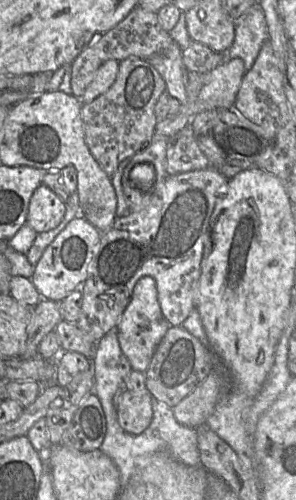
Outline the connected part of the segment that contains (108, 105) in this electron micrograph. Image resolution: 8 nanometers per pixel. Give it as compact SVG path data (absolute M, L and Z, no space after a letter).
M130 56L119 63L112 86L91 103L82 104L86 145L109 177L120 163L150 145L157 124L154 107L164 91L166 84L160 73L147 61Z

